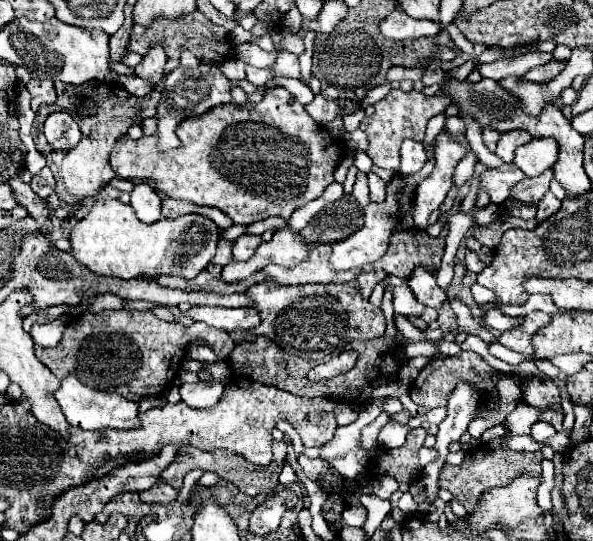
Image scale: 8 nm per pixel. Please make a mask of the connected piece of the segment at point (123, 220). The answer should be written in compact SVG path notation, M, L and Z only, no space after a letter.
M101 198L95 202L91 212L73 228L69 240L77 262L99 276L137 278L141 274L171 274L195 278L209 266L211 258L215 256L219 226L197 214L179 216L175 220L163 218L159 222L145 224L133 214L129 204L123 204L115 198Z

